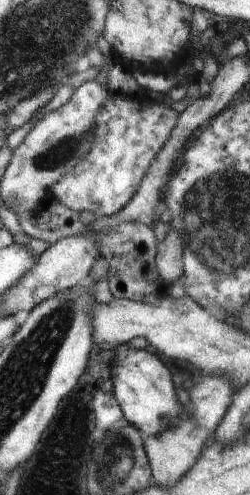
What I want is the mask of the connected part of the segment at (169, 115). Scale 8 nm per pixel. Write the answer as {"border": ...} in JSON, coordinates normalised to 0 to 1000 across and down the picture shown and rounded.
{"border":[[[468,190],[460,200],[428,200],[420,210],[408,210],[400,222],[392,222],[384,259],[376,259],[384,275],[368,275],[352,311],[296,335],[288,347],[256,352],[216,372],[204,382],[212,394],[264,420],[316,430],[328,424],[352,424],[380,432],[388,442],[440,438],[448,432],[480,428],[536,400],[536,392],[552,388],[592,339],[628,317],[640,301],[664,291],[696,255],[704,255],[712,230],[692,218],[660,218],[640,204],[624,204],[624,210],[600,210],[600,214],[568,214],[564,220],[556,206],[524,196],[488,196]]]}

